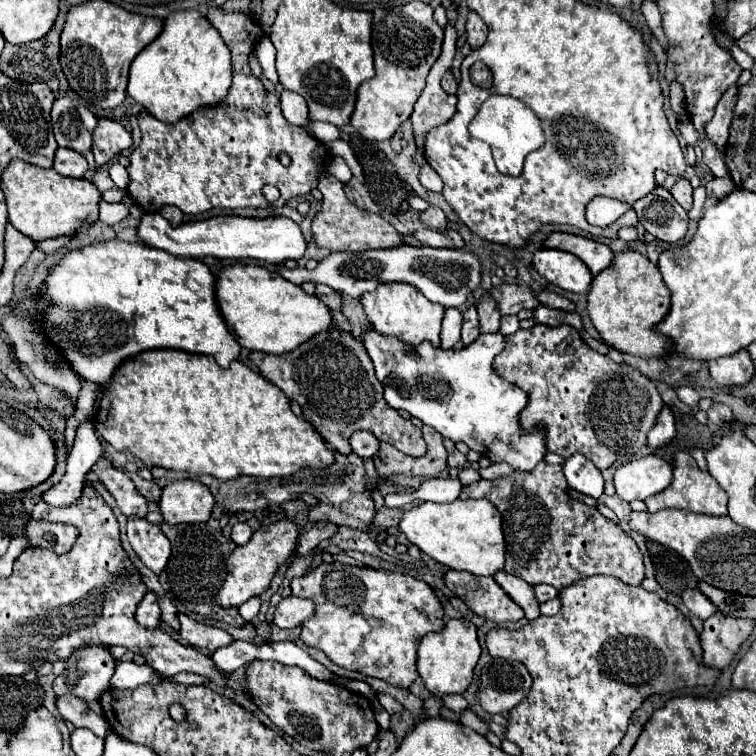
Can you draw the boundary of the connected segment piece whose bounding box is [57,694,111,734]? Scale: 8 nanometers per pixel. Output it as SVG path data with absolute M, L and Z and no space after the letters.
M73 694L57 698L57 710L73 726L85 726L85 728L89 728L89 730L93 730L97 734L109 734L111 732L107 720L97 716L97 714L93 714L89 710L87 702L77 698L77 696L73 696Z

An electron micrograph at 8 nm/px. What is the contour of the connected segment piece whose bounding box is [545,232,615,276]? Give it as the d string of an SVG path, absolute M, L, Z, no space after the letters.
M555 232L545 240L545 246L575 254L577 258L581 258L587 264L587 268L591 270L593 276L597 276L599 272L609 268L615 258L615 254L611 252L609 246L589 240L589 238L583 238L583 236L573 236L573 234Z

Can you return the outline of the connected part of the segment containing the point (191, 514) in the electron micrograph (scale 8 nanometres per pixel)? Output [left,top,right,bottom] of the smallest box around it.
[159,480,213,524]

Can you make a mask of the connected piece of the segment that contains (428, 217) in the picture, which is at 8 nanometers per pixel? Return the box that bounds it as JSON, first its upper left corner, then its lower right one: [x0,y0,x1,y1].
[421,206,447,230]

